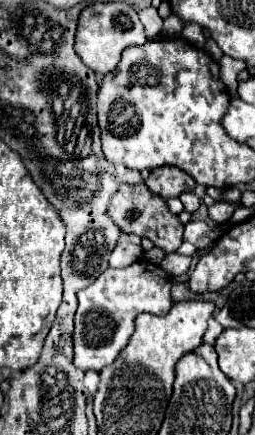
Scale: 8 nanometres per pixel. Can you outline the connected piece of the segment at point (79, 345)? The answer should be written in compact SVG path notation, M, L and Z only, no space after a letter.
M141 259L125 269L107 269L103 271L93 285L77 291L79 307L75 313L75 331L73 331L73 365L81 371L101 371L103 367L113 365L113 361L119 357L121 349L129 343L129 337L133 335L133 321L139 313L153 313L153 315L163 315L169 313L173 307L173 301L169 297L171 291L171 275L167 275L159 265Z

